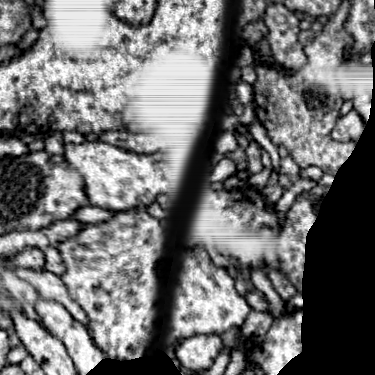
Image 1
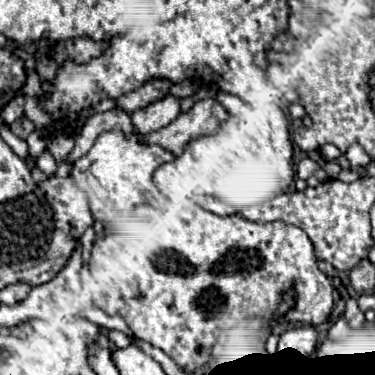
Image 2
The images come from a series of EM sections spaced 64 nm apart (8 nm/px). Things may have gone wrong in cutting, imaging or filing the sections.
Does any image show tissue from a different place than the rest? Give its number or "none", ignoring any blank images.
none

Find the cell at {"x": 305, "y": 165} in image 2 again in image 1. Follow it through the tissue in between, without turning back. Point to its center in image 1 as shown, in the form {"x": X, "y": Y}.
{"x": 225, "y": 169}

